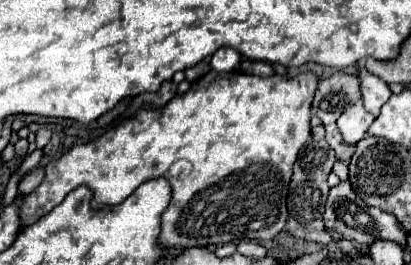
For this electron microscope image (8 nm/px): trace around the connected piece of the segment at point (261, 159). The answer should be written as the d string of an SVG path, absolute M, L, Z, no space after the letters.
M312 71L300 73L300 75L292 77L292 79L288 79L284 75L274 75L270 79L260 79L260 77L252 77L252 75L244 75L244 73L220 73L218 85L214 85L214 87L212 87L212 83L210 85L206 85L206 83L202 85L202 77L200 77L198 81L192 83L192 87L184 95L174 97L166 107L162 107L162 109L140 109L140 111L136 111L136 115L124 119L122 123L118 123L116 127L106 131L100 139L84 143L84 145L76 145L76 147L68 149L58 161L48 163L46 165L46 177L40 183L38 193L34 189L34 193L26 195L26 201L22 205L22 223L24 225L32 225L34 221L38 221L46 213L50 213L78 185L88 185L94 191L94 207L104 207L104 205L122 203L140 183L164 175L168 179L168 183L172 185L172 201L170 201L170 207L166 209L166 213L162 217L162 233L160 233L160 243L162 245L166 245L166 247L176 247L176 245L178 247L206 247L206 245L218 245L218 243L226 245L226 243L238 241L238 239L262 239L262 241L272 239L286 225L286 217L288 217L286 193L288 193L288 185L290 185L290 179L292 179L292 167L294 167L294 161L298 157L298 151L306 145L306 141L312 135L312 129L310 129L310 107L312 107L316 83L318 83L318 77Z

